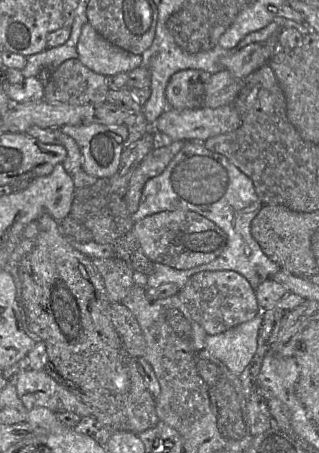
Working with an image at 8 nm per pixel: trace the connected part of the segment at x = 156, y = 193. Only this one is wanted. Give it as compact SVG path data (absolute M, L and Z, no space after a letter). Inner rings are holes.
M185 141L165 170L145 183L138 209L132 215L133 222L163 211L193 211L220 227L227 236L227 244L214 260L191 269L177 270L153 263L153 270L147 275L145 291L163 283L173 283L180 290L192 275L218 270L235 271L256 289L263 281L283 270L264 254L251 234L251 223L262 207L252 180L225 156L209 151L200 141Z

